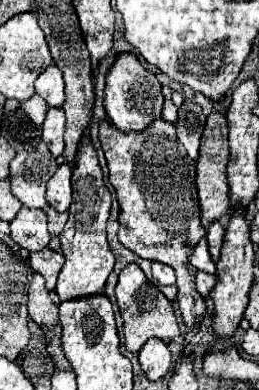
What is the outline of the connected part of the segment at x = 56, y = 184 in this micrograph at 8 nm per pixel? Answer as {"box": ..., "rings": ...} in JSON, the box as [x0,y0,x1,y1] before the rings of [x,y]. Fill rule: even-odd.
{"box":[46,164,72,212],"rings":[[[60,164],[58,170],[54,172],[54,176],[48,180],[46,200],[58,212],[64,212],[64,210],[70,208],[70,202],[72,202],[70,176],[72,176],[72,166],[70,164]]]}

